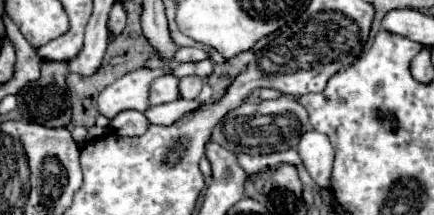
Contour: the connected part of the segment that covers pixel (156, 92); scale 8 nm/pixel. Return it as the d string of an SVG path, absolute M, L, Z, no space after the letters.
M162 75L152 83L150 105L162 105L176 99L180 99L180 93L178 93L178 79L174 75Z

